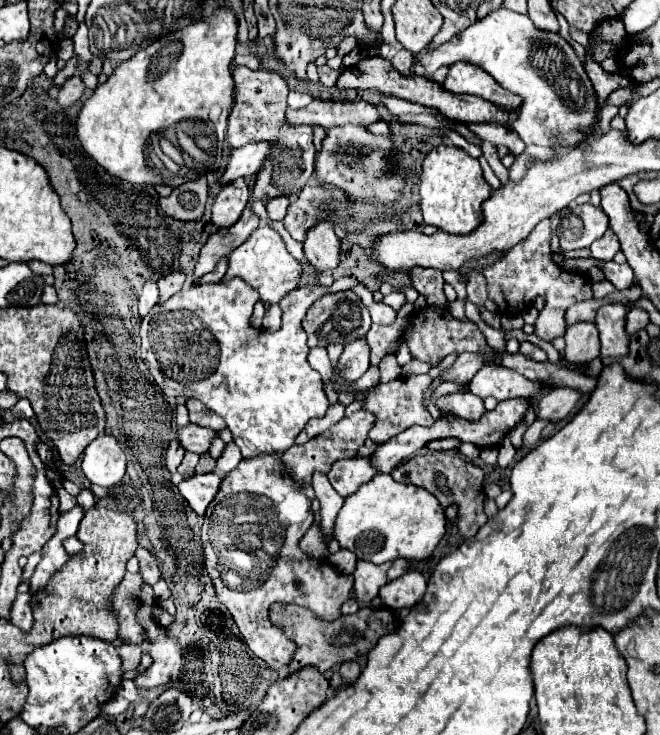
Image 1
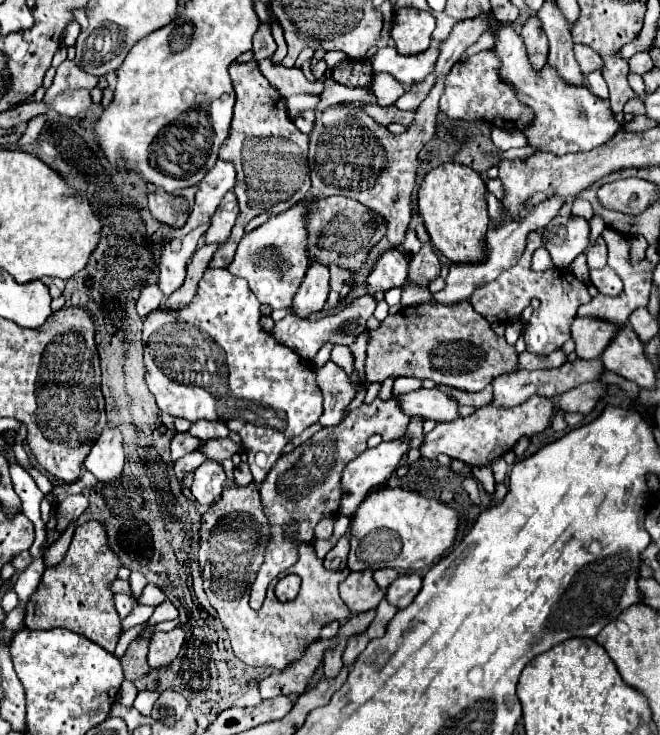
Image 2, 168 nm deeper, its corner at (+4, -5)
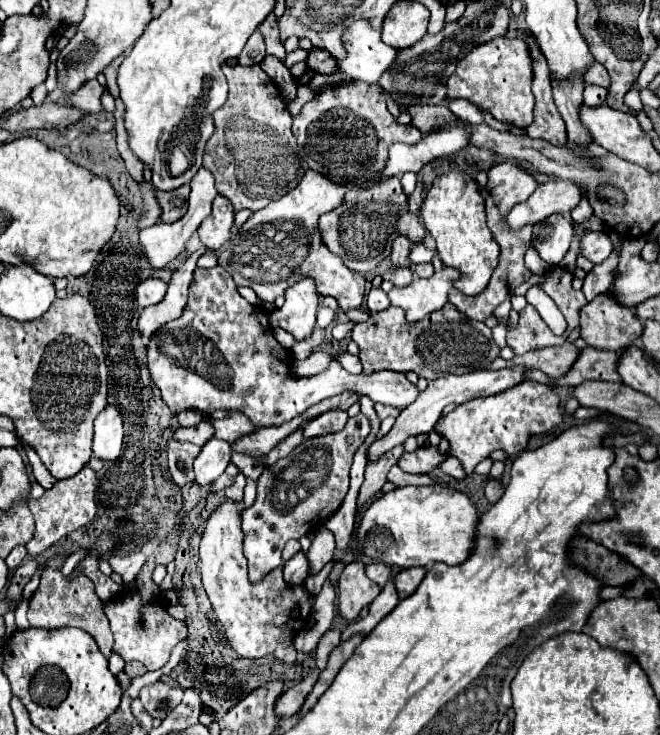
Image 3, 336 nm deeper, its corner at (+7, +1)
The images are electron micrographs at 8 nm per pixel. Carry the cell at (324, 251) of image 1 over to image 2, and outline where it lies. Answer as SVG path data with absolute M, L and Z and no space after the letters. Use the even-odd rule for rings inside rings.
M312 263L298 293L292 299L292 313L300 319L308 319L312 313L318 313L326 305L326 297L330 291L328 285L328 267L320 263Z

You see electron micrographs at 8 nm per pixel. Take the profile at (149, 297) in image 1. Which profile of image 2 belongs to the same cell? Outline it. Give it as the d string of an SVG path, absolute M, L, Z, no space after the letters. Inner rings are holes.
M158 285L144 287L142 293L140 293L140 299L138 299L138 305L136 305L138 307L138 315L146 317L150 311L158 309L160 303L162 303L162 299L164 299L164 293L160 291Z

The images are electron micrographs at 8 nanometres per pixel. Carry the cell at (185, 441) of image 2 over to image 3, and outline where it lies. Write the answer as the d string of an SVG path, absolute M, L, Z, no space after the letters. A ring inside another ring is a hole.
M201 421L199 425L187 427L187 429L179 427L173 435L173 439L177 439L177 441L189 441L195 445L205 445L211 437L213 437L213 427L207 421Z

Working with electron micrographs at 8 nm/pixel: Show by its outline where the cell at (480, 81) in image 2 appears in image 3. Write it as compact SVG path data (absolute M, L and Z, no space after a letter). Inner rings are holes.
M497 37L481 47L475 47L461 59L455 73L447 81L447 101L463 97L483 111L489 111L497 121L513 127L529 127L533 121L533 93L531 93L531 59L525 39Z

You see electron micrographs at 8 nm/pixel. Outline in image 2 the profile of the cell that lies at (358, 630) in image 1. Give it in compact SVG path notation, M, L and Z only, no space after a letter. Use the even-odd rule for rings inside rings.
M336 639L314 641L304 651L304 657L300 661L296 661L294 665L288 665L278 675L264 677L260 681L262 699L272 699L272 697L278 697L278 695L302 695L306 691L308 679L314 675L316 667L322 663L324 651L328 647L332 647L334 643L336 643Z

